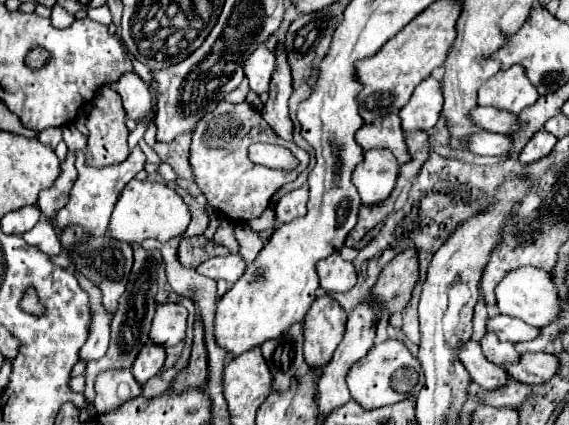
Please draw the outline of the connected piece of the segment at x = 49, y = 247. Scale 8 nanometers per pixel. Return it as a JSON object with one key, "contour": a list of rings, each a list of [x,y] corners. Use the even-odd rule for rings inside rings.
{"contour":[[[44,217],[40,219],[40,223],[36,223],[36,227],[32,231],[28,231],[28,235],[22,235],[22,237],[28,245],[36,245],[46,255],[58,255],[60,253],[60,243],[56,239],[56,231],[52,229],[50,221]]]}

